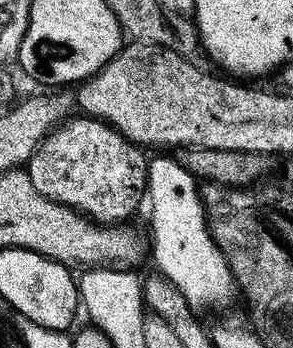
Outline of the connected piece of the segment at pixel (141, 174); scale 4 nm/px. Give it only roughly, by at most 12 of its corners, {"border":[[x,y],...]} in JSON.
{"border":[[107,121],[48,133],[35,190],[98,224],[142,202],[145,151]]}

